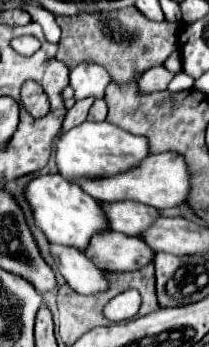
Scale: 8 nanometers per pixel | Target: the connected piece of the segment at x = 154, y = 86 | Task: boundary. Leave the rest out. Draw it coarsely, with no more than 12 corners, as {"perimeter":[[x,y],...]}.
{"perimeter":[[155,65],[139,79],[143,93],[163,91],[175,73]]}

